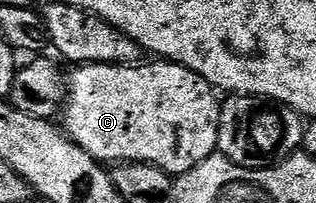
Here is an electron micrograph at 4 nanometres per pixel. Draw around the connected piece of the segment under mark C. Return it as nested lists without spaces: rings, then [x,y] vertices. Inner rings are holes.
[[[149,62],[138,66],[76,65],[69,74],[62,129],[100,164],[146,162],[172,176],[187,174],[216,153],[220,95],[201,75],[177,62]]]

